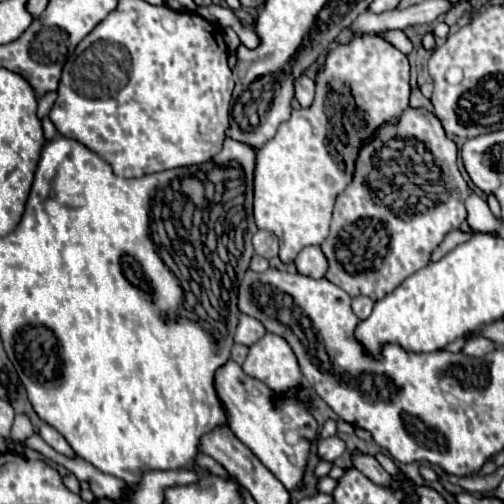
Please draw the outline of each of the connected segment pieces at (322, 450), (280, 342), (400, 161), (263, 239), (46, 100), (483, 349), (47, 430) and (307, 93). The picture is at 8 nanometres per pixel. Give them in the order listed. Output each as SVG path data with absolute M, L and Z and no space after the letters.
M330 436L330 438L322 440L322 444L318 444L318 456L320 456L320 460L332 462L342 452L344 452L344 442L340 438L336 438L336 436Z
M266 332L258 342L250 346L242 370L248 376L262 380L270 390L276 392L302 384L300 366L290 344L272 332Z
M408 108L398 124L382 126L376 140L364 146L356 164L354 182L336 198L330 236L320 246L328 260L328 272L324 278L346 290L350 298L368 296L380 300L404 278L424 268L442 238L466 220L464 200L470 190L458 172L456 156L456 144L448 140L440 120L424 108Z
M258 230L254 234L254 250L264 258L278 256L278 236L274 236L270 230Z
M46 92L38 96L38 118L44 118L50 112L54 100L56 100L56 92Z
M474 336L474 338L470 338L470 340L466 342L466 346L462 348L462 352L468 354L468 356L486 356L488 352L492 352L492 350L496 350L496 348L498 348L498 346L496 346L490 338Z
M42 424L40 426L40 432L38 432L40 436L42 436L42 440L46 442L46 444L50 444L56 452L62 452L64 456L76 456L74 454L74 450L70 448L70 444L50 426L50 424Z
M306 74L298 76L294 80L294 96L300 106L310 106L314 100L314 80L310 80Z

